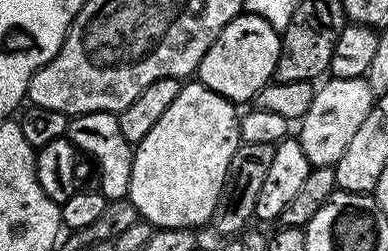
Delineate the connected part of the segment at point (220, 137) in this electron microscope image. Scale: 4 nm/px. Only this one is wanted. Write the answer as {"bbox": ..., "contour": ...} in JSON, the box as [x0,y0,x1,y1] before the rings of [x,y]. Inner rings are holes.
{"bbox":[127,82,240,229],"contour":[[[184,82],[173,105],[165,109],[161,121],[157,121],[157,125],[153,125],[153,129],[149,129],[148,135],[134,148],[135,160],[127,190],[129,200],[136,207],[138,214],[155,229],[164,227],[199,229],[202,223],[210,224],[214,220],[223,186],[227,184],[233,153],[240,142],[236,104],[213,93],[204,83]]]}

